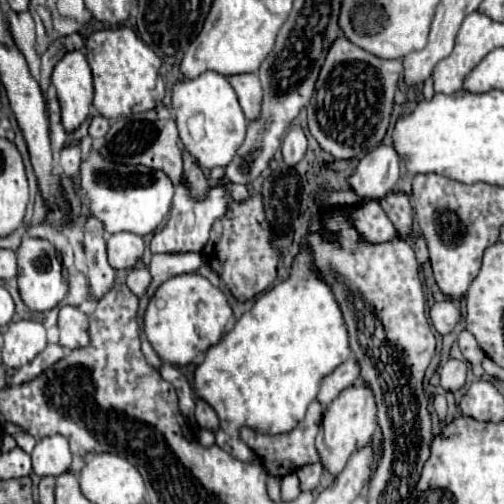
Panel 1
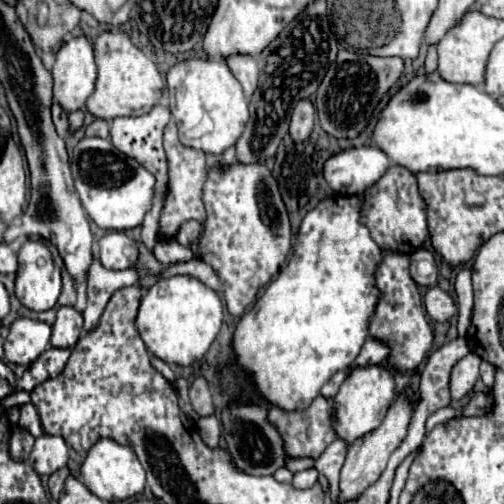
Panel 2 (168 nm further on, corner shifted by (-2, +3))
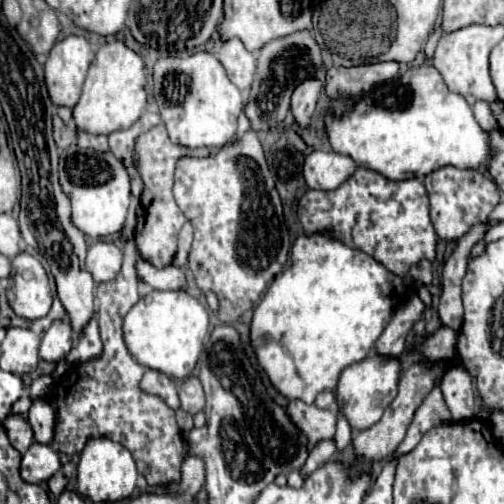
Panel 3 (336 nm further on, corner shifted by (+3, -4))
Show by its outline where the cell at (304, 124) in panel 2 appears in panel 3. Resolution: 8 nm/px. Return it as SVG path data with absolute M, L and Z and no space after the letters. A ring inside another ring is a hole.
M304 79L292 93L292 113L300 127L310 123L320 91L324 89L324 81L320 79Z

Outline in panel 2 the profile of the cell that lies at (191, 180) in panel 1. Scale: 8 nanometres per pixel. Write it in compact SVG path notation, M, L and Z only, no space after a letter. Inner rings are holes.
M169 122L163 136L167 160L169 160L169 194L167 204L161 214L161 234L163 238L171 238L179 226L187 220L203 220L205 218L205 204L203 204L203 186L207 178L207 156L199 150L187 148L179 142L175 122Z

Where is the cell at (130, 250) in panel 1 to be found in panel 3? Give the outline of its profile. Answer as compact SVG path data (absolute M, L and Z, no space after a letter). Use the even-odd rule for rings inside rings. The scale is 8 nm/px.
M98 241L92 247L88 247L88 255L86 255L86 271L94 277L96 283L102 281L110 281L118 275L122 267L122 249L106 243L106 241Z

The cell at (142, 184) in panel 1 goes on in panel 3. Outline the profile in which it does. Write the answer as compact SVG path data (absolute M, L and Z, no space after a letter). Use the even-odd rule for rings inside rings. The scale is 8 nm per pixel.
M70 145L60 153L58 173L62 191L72 205L72 225L94 239L120 233L130 205L130 177L112 153L82 151L78 145Z

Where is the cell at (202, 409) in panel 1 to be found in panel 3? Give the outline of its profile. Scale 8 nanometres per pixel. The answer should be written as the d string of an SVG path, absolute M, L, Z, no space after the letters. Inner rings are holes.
M188 377L182 387L178 389L178 397L182 401L182 409L188 411L190 415L196 415L198 411L204 409L204 391L202 391L202 383L198 377Z

